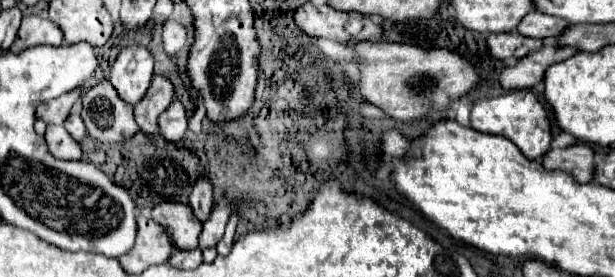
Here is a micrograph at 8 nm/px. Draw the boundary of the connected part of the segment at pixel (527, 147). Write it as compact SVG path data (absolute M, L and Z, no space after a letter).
M516 90L498 98L480 100L472 108L470 126L478 132L498 134L512 140L526 158L538 160L542 158L552 142L552 124L550 124L550 110L542 104L530 90Z

